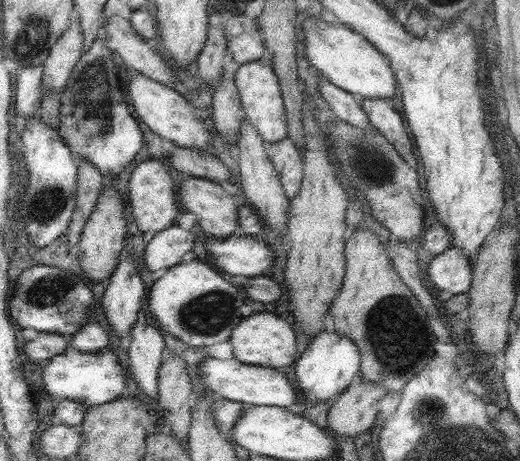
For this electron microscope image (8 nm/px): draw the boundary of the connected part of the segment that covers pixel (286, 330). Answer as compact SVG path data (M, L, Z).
M253 314L242 317L228 339L233 358L246 365L269 367L283 370L295 361L295 332L291 324L273 314Z

